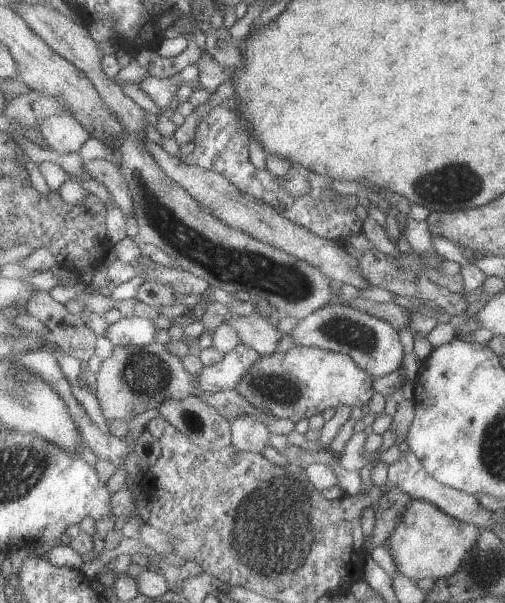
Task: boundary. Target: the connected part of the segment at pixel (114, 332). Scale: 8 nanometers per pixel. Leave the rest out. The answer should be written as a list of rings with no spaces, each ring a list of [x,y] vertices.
[[[123,317],[109,327],[106,336],[114,347],[142,348],[153,343],[157,330],[150,318]]]

